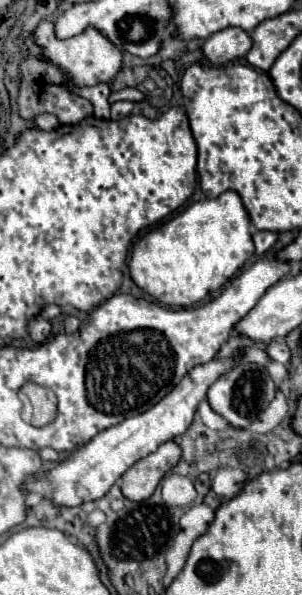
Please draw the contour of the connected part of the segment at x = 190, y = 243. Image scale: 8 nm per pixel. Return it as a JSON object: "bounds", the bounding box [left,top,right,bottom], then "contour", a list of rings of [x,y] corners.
{"bounds":[129,192,255,308],"contour":[[[237,192],[193,202],[177,216],[141,236],[129,260],[131,280],[165,306],[189,308],[217,292],[255,252],[247,210]]]}

